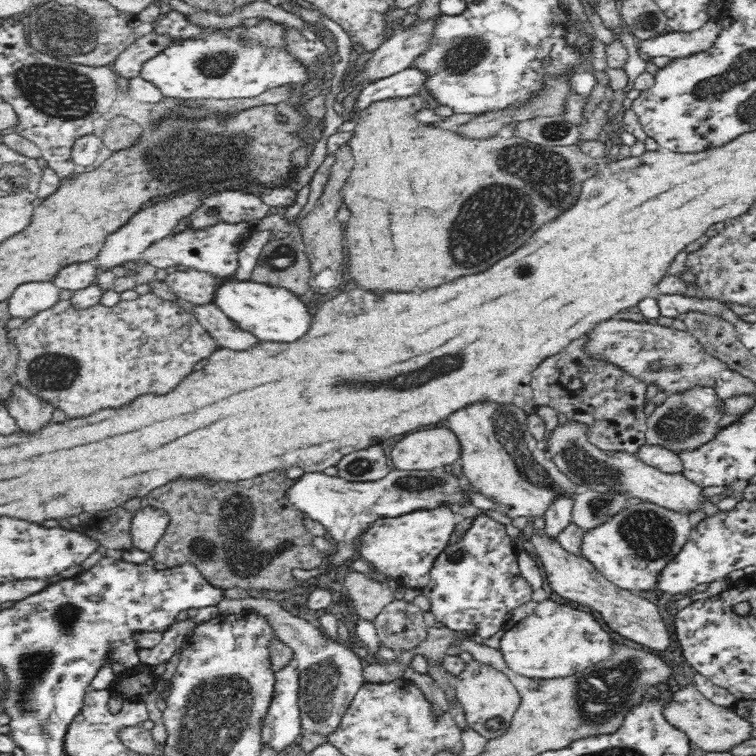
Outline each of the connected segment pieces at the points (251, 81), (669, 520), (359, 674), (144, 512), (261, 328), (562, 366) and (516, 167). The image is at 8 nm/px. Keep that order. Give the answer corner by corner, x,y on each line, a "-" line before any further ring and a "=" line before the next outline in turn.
172,9
161,15
154,26
156,33
182,39
147,60
140,70
139,76
153,82
163,98
252,98
282,85
310,80
302,65
298,65
298,61
294,61
284,49
283,26
269,19
262,19
252,28
240,26
229,31
203,30
191,24
184,14
=
653,503
630,504
608,522
585,531
582,554
609,582
624,590
659,590
658,580
668,563
688,542
693,524
688,515
=
245,597
243,599
222,599
217,604
222,614
236,614
242,610
257,610
263,614
275,630
275,635
286,646
293,650
292,667
298,671
299,709
302,716
304,733
319,733
329,735
340,725
346,708
362,684
366,682
364,669
355,650
351,650
344,641
331,640
327,634
322,634
305,619
292,615
272,599
=
144,504
131,522
133,546
152,553
154,546
166,532
169,522
170,515
166,511
=
236,278
220,281
213,303
220,307
224,314
236,322
240,328
258,336
259,340
270,342
294,342
302,338
312,324
312,316
306,304
293,291
268,286
257,282
238,281
=
589,336
572,340
536,367
532,377
534,402
537,406
548,404
568,419
587,424
590,428
590,443
600,450
610,452
638,453
647,444
646,384
627,370
593,356
585,346
=
413,95
405,98
383,99
365,108
360,113
357,126
353,129
354,136
346,144
353,154
355,163
348,180
346,180
345,187
341,190
345,206
351,212
351,217
347,221
348,224
346,224
346,246
348,246
350,274
356,280
356,284
366,288
366,290
370,290
370,292
374,292
376,296
382,296
384,292
414,292
412,288
434,288
434,286
440,286
444,282
452,282
452,280
456,280
460,276
484,272
484,270
492,268
498,260
510,256
542,224
546,224
548,220
556,218
558,214
562,214
564,210
574,206
574,202
578,200
582,182
596,174
600,169
602,166
600,160
587,155
581,149
581,146
584,141
603,139
606,130
609,128
609,123
606,123
608,122
606,114
610,112
610,106
610,102
604,98
603,102
598,104
598,108
592,110
592,114
586,116
586,122
580,126
580,138
578,138
577,143
570,146
542,146
542,144
534,144
519,136
501,138
497,134
488,136
488,138
470,138
465,134
460,134
456,129
450,131
436,128
436,126
432,126
432,123
419,122
414,118
416,112
430,108
430,102
424,100
422,96

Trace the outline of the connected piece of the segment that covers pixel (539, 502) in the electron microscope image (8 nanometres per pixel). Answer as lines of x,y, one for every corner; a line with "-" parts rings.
483,399
482,402
478,402
478,404
466,406
466,408
462,408
462,410
454,412
454,414
450,414
450,416
446,418
446,422
442,422
442,426
450,428
452,433
457,436
457,440
460,442
461,456
459,460
462,462
462,471
464,475
466,475
467,482
469,482
469,484
471,484
478,493
492,501
492,503
497,506
495,511
507,515
510,519
518,516
535,516
536,518
542,518
542,516
544,517
546,512
550,510
552,502
555,502
556,504
556,500
558,500
558,498
566,498
566,496
575,499
576,496
578,496
578,493
582,490
578,484
565,478
561,471
548,458
548,455
544,450
542,450
540,443
534,439
534,436
529,432
529,427
527,426
527,412
515,404
506,404
505,402
504,404
500,404
499,402
492,402
491,400

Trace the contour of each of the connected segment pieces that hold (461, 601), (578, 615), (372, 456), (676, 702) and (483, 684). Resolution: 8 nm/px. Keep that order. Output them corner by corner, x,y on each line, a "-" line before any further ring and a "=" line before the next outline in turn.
478,514
464,536
434,559
429,584
420,593
431,602
429,610
435,620
450,630
468,631
470,638
490,638
512,618
508,612
530,602
533,586
522,577
506,527
486,514
=
545,599
536,605
533,614
508,629
499,644
499,651
514,672
526,678
550,680
566,678
598,662
610,660
618,642
591,613
=
380,446
346,454
337,465
338,477
352,482
370,482
385,478
390,473
388,458
=
686,685
675,692
673,699
665,706
665,718
672,726
688,735
692,747
702,748
707,753
728,752
753,736
753,724
736,714
730,707
722,707
704,697
696,685
=
472,659
465,669
456,675
455,696
464,709
467,725
488,741
502,736
514,718
521,703
520,693
512,681
492,664

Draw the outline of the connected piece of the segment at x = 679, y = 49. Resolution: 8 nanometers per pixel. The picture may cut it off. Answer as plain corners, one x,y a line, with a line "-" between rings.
718,16
711,17
702,29
696,32
682,33
670,32
641,40
638,44
640,52
644,52
649,58
668,56
668,58
686,58
696,52
702,52
714,44
714,38
720,34
722,26

